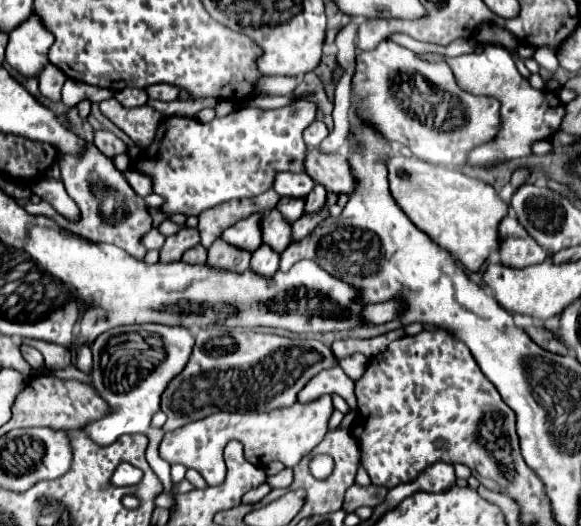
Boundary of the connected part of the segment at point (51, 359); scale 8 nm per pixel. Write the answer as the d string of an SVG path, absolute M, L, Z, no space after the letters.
M23 338L21 342L37 348L45 356L45 368L49 368L49 370L59 370L59 368L65 368L71 364L69 350L63 350L57 344L49 344L45 340L29 340L29 338Z

